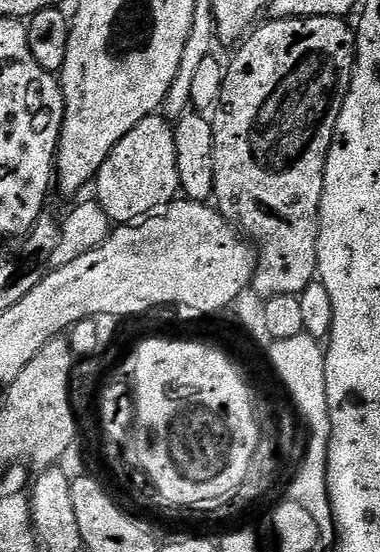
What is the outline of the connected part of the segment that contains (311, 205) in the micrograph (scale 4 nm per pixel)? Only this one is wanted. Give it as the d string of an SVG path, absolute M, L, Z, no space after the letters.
M332 16L277 18L263 21L234 52L234 59L231 60L230 66L228 62L225 67L226 75L220 92L220 100L212 111L215 136L215 184L212 198L216 203L218 213L223 214L229 220L230 225L256 247L252 290L259 294L259 299L299 296L304 293L311 282L315 281L318 272L318 217L324 192L326 157L334 139L340 108L343 107L347 92L350 90L356 57L356 30L347 19Z

